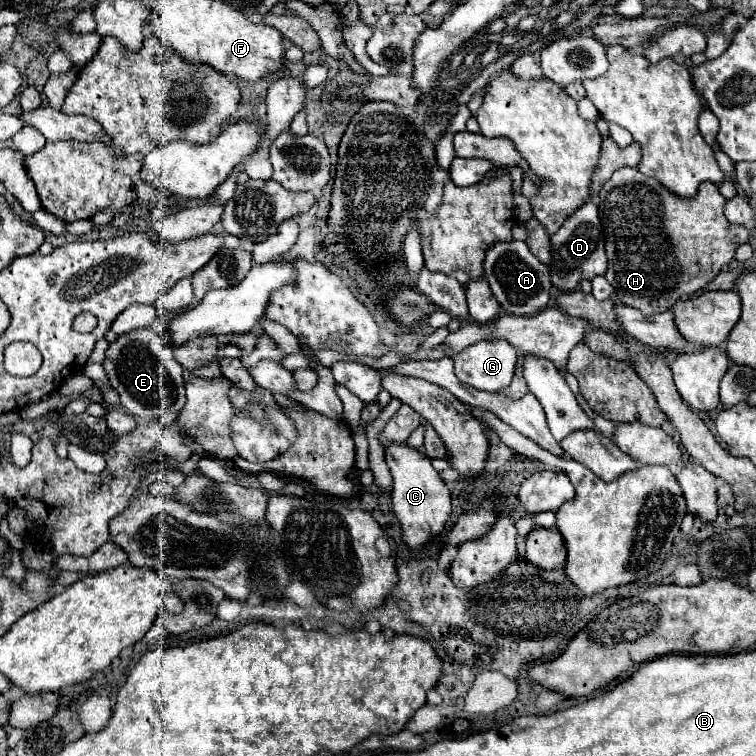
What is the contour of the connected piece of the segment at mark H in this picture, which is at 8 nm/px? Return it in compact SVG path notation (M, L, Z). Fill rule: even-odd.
M621 168L613 172L599 192L599 218L609 258L605 278L615 288L617 302L637 308L643 314L659 314L669 310L679 298L705 288L705 284L709 284L719 270L733 260L737 246L745 244L749 238L745 226L733 226L725 220L725 202L727 200L719 194L719 188L711 182L703 182L695 198L677 198L655 178L645 178L637 168Z

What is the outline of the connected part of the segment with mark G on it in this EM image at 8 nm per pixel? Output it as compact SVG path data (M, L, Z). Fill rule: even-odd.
M477 342L455 356L455 374L475 390L499 392L511 384L517 352L509 342Z

